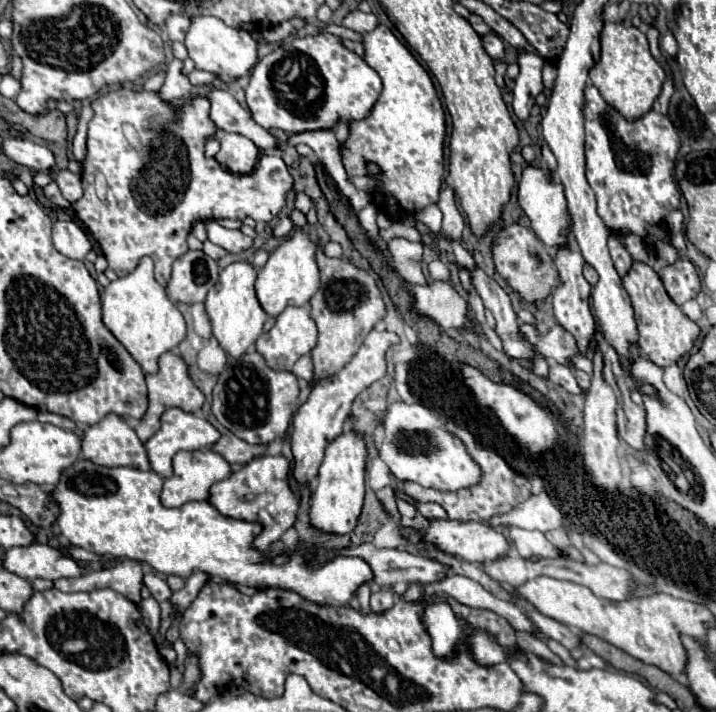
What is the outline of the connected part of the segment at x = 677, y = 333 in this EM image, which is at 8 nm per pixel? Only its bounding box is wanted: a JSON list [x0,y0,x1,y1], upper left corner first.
[622,260,700,366]

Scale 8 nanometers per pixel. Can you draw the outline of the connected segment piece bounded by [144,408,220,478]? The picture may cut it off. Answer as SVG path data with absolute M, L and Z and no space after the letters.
M170 408L160 418L160 430L144 446L146 446L152 470L158 476L162 476L162 478L170 478L170 474L172 474L172 456L176 452L180 452L180 450L210 448L218 438L220 438L218 430L206 418L202 418L202 416L198 418L196 414L188 414L188 412L182 412L178 408Z

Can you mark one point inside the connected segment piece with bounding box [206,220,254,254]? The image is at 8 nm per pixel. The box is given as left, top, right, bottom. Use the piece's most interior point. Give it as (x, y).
(234, 241)

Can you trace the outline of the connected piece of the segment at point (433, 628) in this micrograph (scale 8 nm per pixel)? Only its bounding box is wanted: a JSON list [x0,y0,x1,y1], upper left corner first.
[424,602,464,658]

